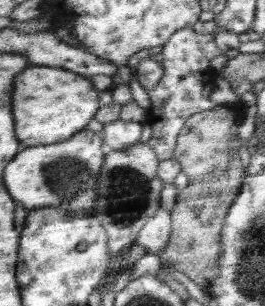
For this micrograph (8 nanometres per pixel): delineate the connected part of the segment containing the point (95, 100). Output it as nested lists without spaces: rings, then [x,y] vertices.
[[[32,65],[20,79],[16,79],[16,123],[18,123],[18,135],[28,143],[30,147],[51,145],[64,142],[74,135],[87,130],[88,125],[97,117],[100,108],[103,107],[101,91],[98,90],[90,77],[61,67],[38,67]]]

